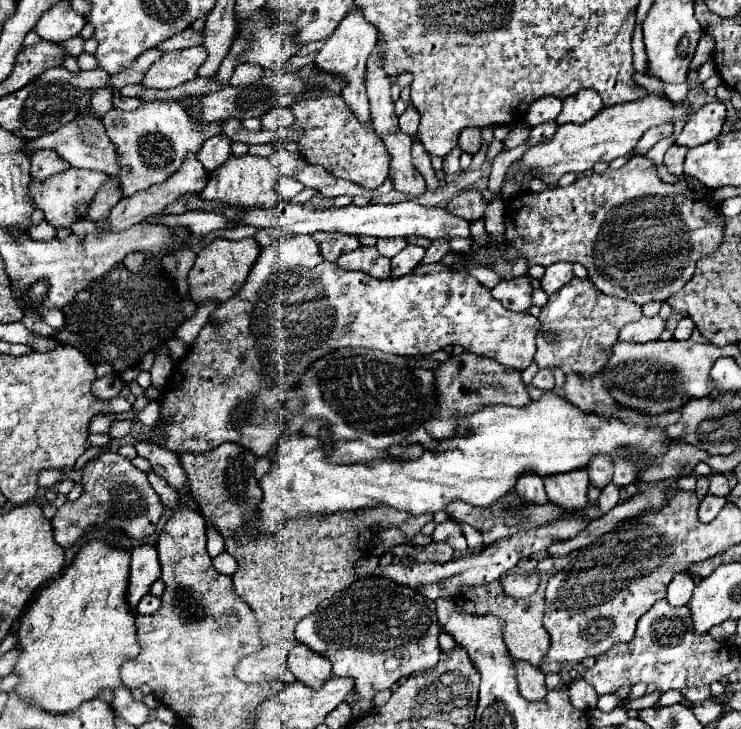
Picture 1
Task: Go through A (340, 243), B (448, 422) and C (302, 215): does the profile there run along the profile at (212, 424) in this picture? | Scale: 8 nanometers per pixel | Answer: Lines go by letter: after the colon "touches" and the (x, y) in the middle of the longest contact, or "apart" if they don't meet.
A: touches (320, 251)
B: touches (493, 360)
C: touches (303, 234)

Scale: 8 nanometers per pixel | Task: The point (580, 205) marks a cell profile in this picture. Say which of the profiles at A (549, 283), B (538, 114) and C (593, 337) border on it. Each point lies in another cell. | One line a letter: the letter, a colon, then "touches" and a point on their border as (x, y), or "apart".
A: touches (560, 261)
B: apart
C: touches (611, 295)

